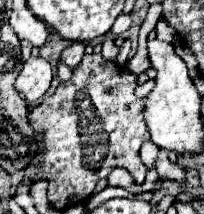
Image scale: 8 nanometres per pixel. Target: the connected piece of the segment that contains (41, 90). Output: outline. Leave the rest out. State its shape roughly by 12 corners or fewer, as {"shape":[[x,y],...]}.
{"shape":[[30,57],[16,89],[34,103],[52,83],[52,65]]}

